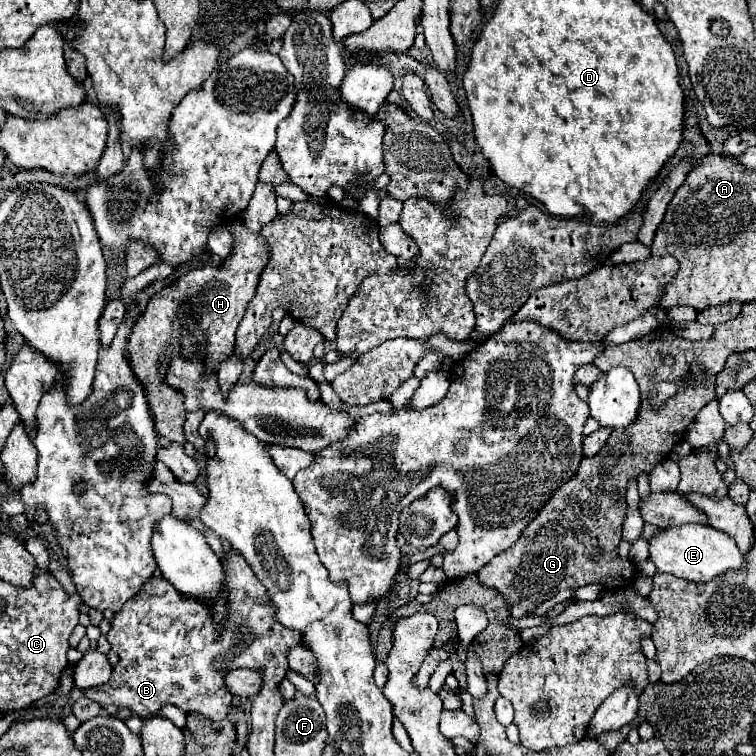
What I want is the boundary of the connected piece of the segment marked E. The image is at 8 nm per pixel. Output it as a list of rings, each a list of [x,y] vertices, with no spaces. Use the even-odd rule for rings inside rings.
[[[684,523],[678,527],[666,527],[660,529],[648,543],[650,561],[656,565],[660,573],[670,573],[674,577],[682,577],[694,583],[710,581],[716,575],[726,573],[728,569],[740,569],[744,565],[744,555],[740,553],[732,537],[716,529],[710,529],[710,525]]]

